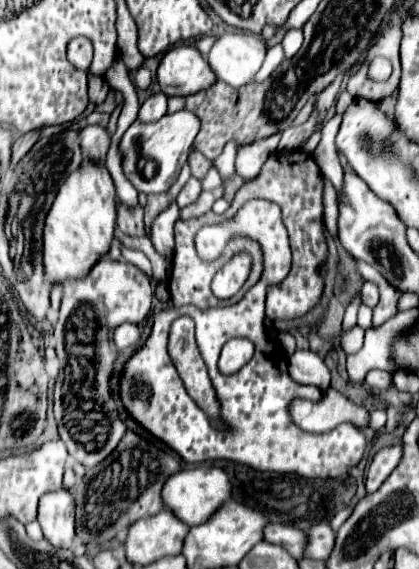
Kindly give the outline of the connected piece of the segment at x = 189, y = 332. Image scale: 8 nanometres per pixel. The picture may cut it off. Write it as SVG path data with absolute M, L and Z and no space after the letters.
M180 316L178 320L174 320L174 324L170 326L170 334L168 338L168 352L188 394L194 398L194 402L204 408L204 412L210 418L218 418L216 414L220 412L214 388L210 384L204 360L198 352L198 348L194 345L194 320L190 320L188 316Z

